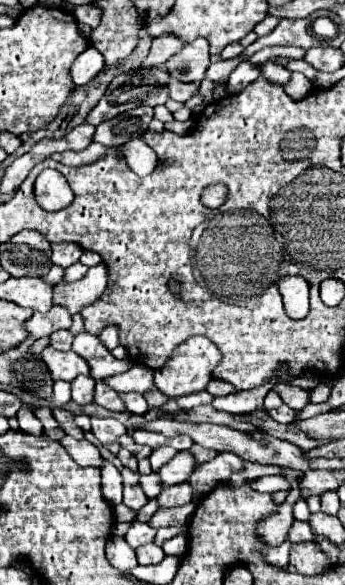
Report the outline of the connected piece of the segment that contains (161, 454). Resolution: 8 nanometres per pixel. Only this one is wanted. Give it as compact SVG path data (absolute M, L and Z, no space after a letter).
M158 447L152 451L150 455L150 465L152 465L152 471L158 471L162 465L166 465L178 451L174 451L172 447Z

